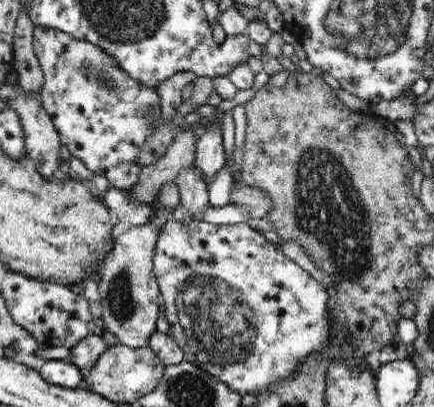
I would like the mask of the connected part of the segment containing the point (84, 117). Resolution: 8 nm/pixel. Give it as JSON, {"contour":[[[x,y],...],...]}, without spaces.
{"contour":[[[36,30],[33,47],[43,73],[40,101],[51,117],[54,128],[57,128],[61,144],[67,146],[72,156],[79,158],[92,172],[105,175],[111,187],[120,190],[135,187],[144,168],[140,162],[140,150],[148,137],[156,132],[156,120],[161,115],[161,97],[156,91],[157,87],[136,81],[101,46],[77,40],[59,30]]]}

